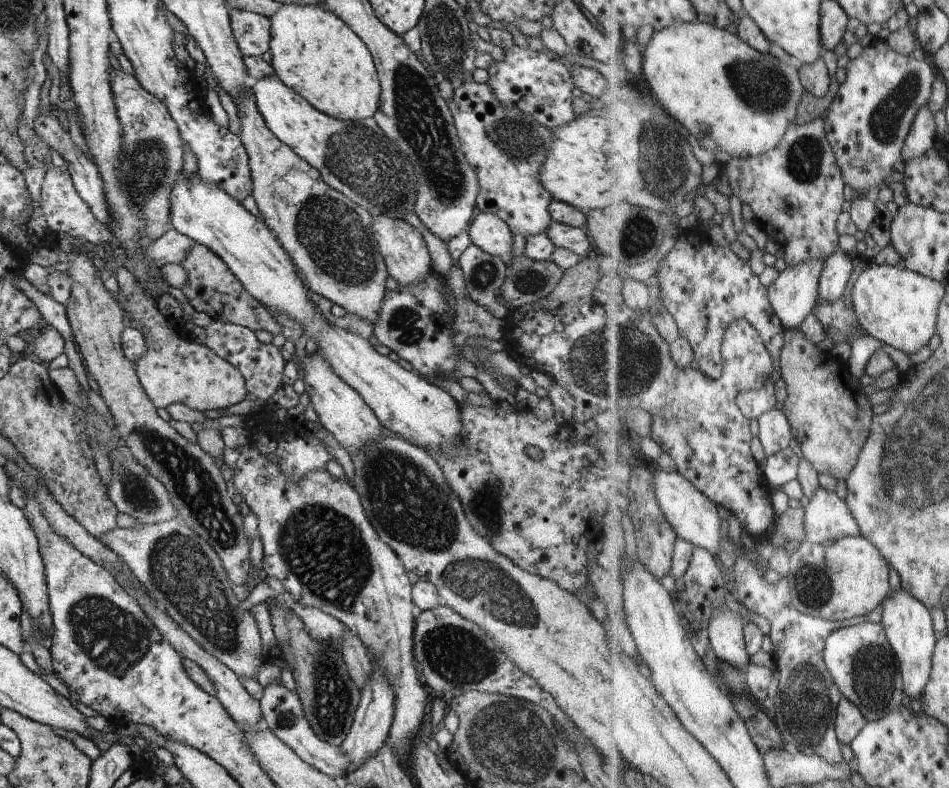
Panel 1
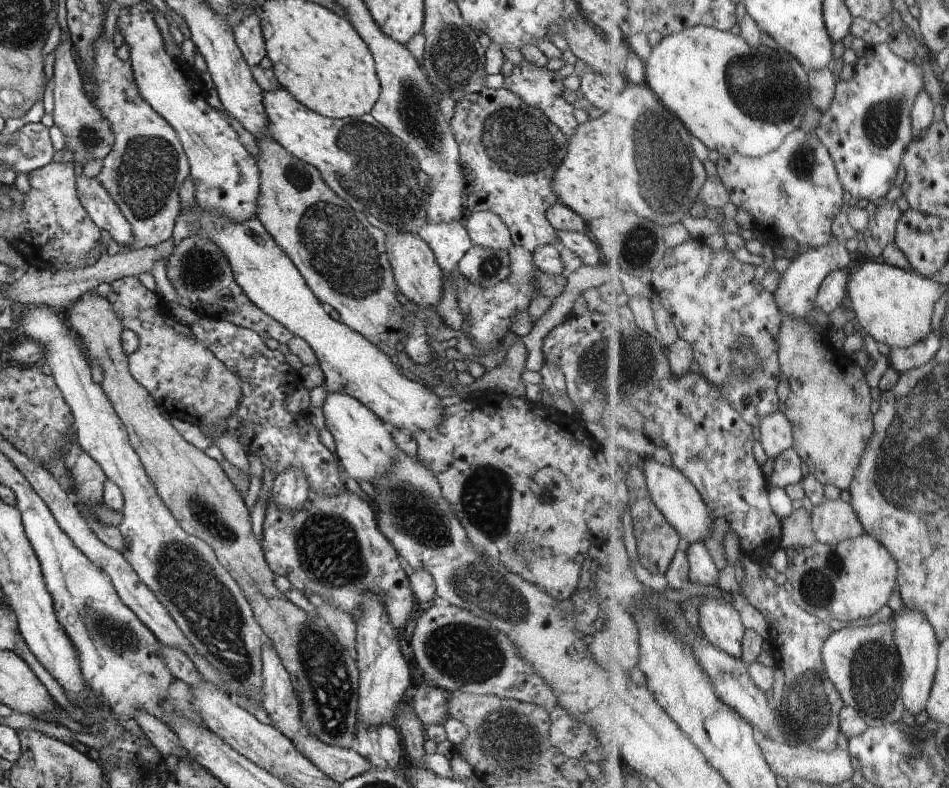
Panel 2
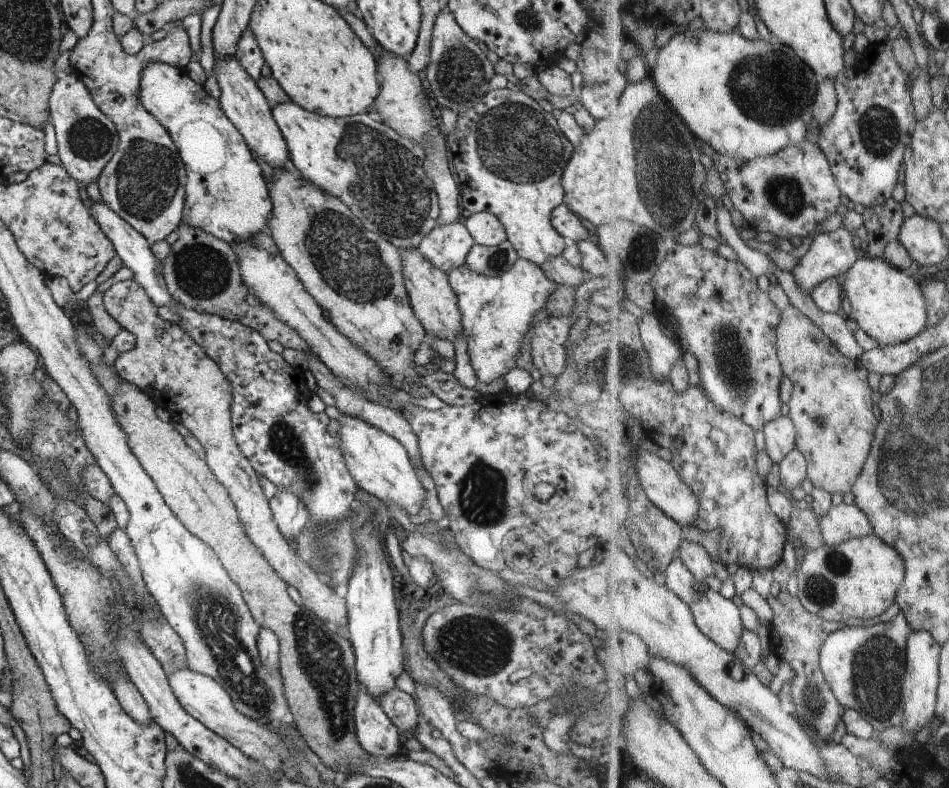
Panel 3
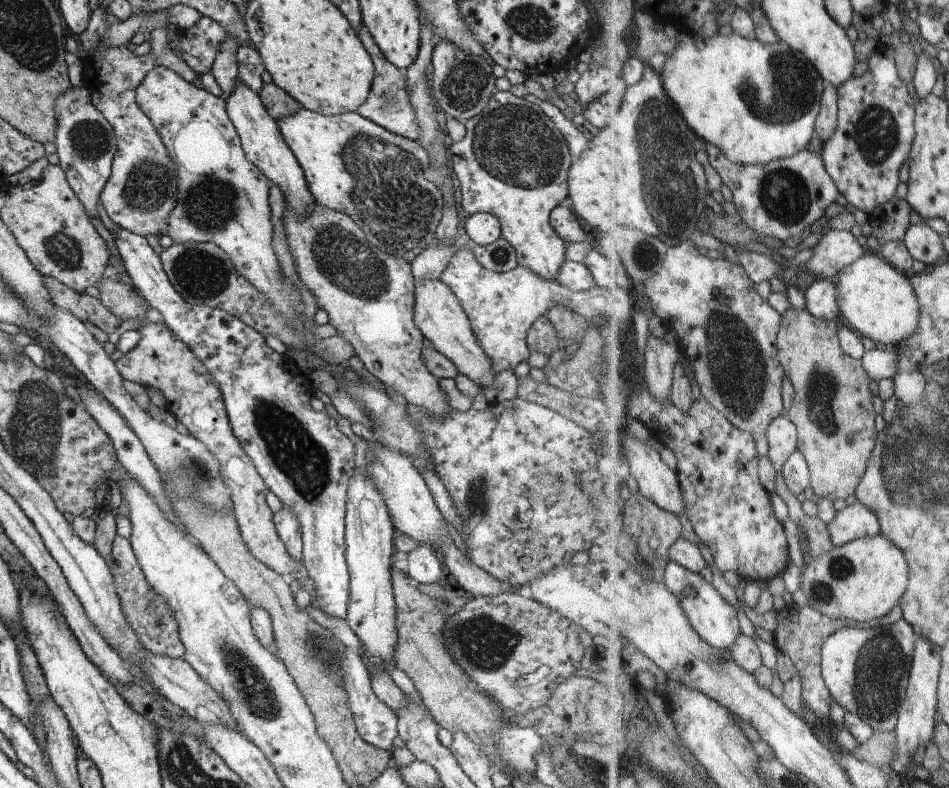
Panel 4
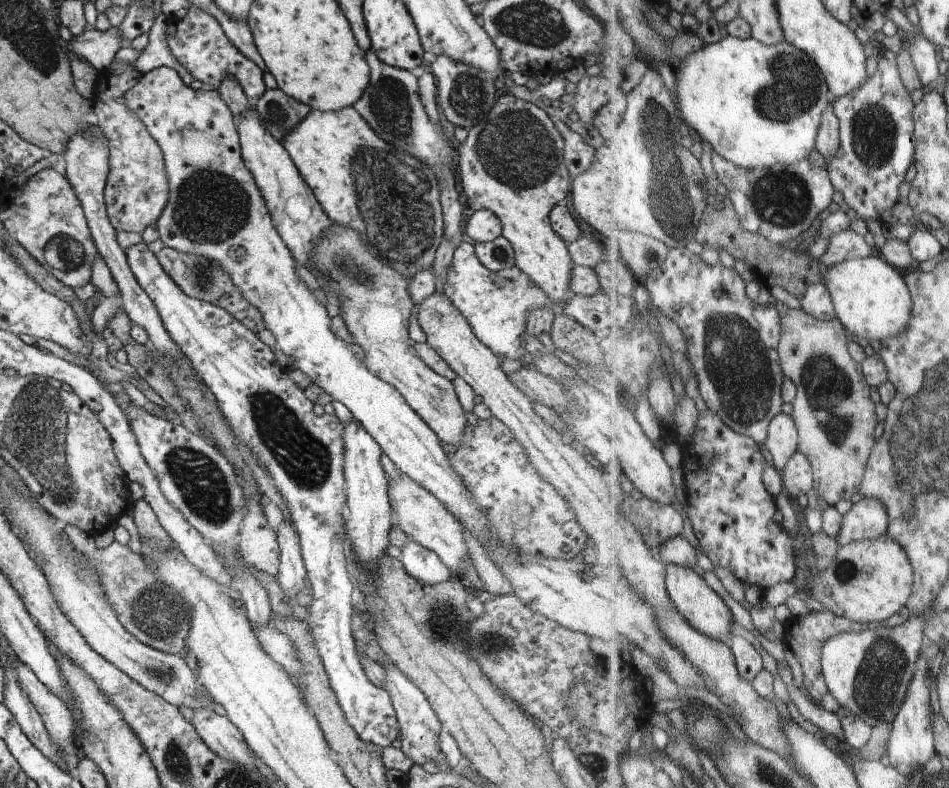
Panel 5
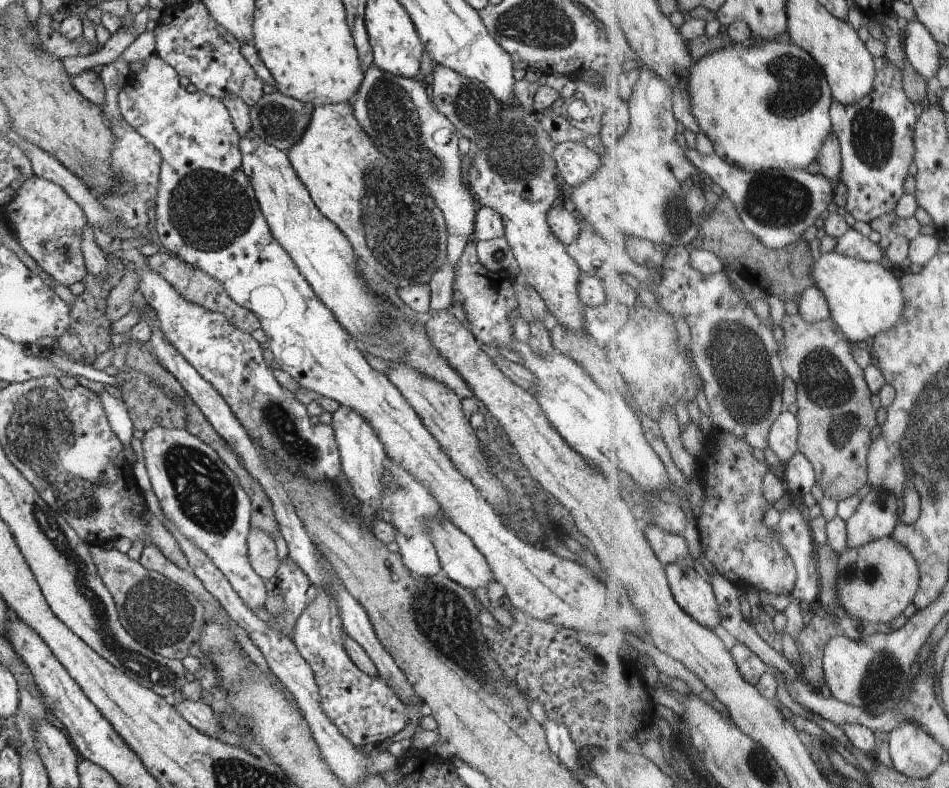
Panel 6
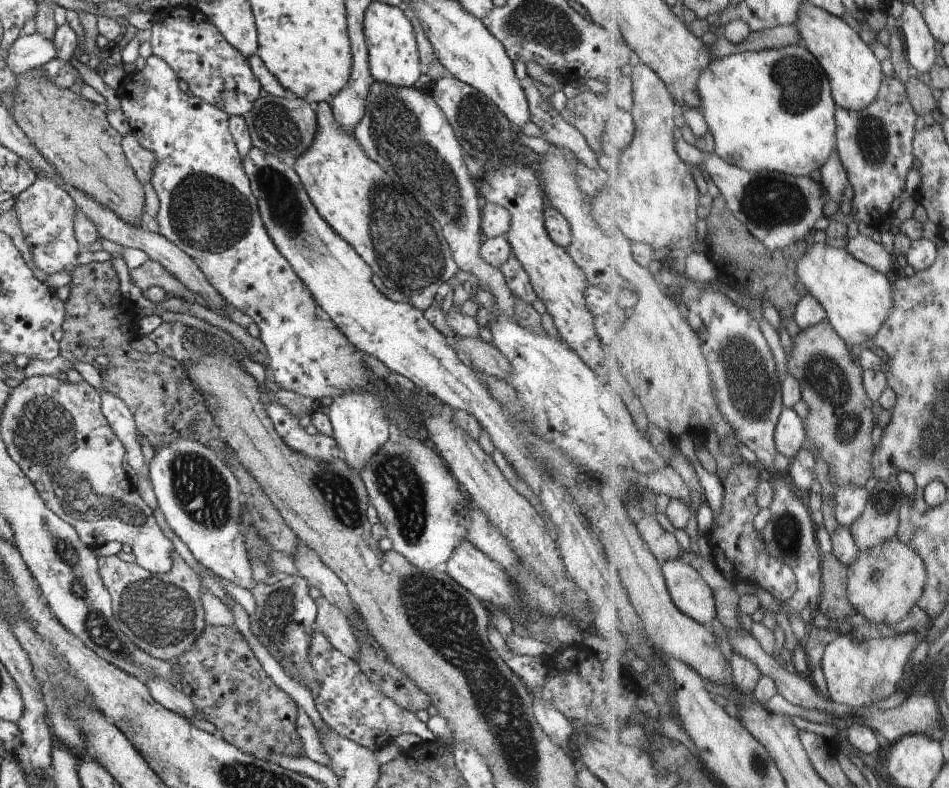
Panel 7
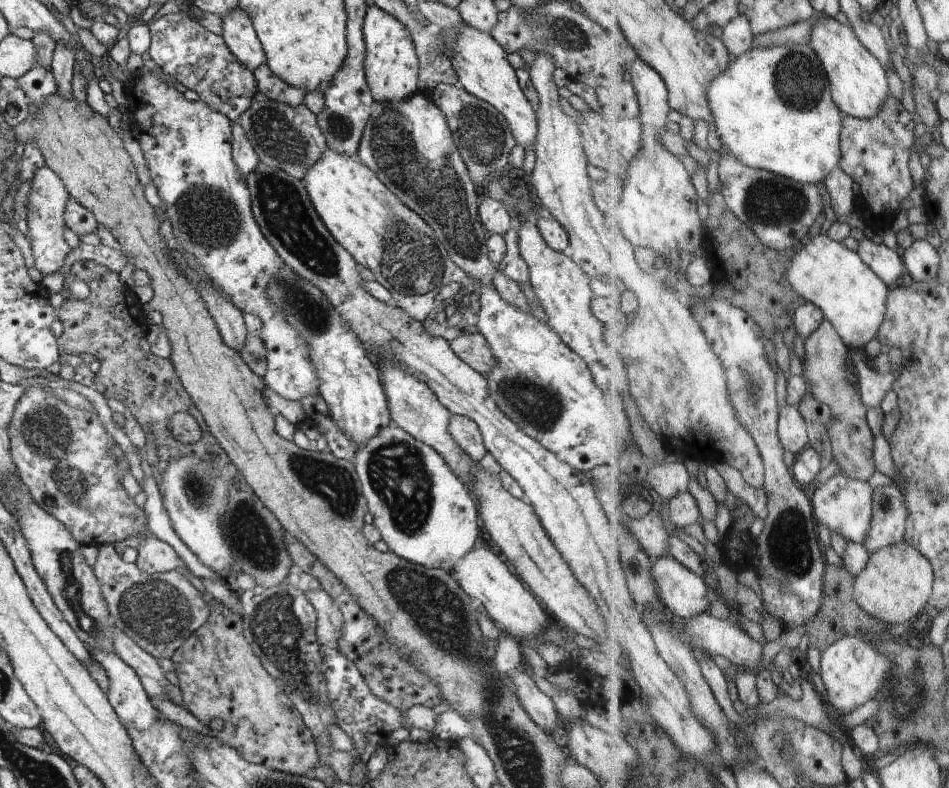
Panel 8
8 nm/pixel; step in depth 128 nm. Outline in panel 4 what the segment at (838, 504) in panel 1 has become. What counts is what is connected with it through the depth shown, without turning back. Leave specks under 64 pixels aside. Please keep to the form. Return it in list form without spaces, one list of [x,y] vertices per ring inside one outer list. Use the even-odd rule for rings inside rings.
[[[857,502],[838,512],[830,532],[834,544],[842,546],[867,536],[882,535],[882,520],[866,504]]]

